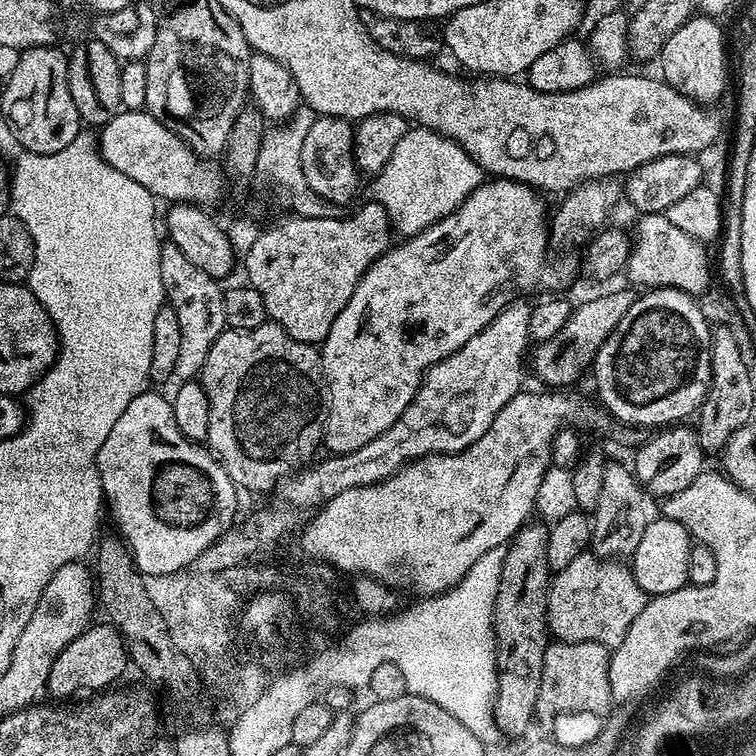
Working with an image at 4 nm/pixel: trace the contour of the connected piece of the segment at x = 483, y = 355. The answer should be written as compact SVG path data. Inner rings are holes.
M520 303L507 304L483 330L474 334L470 342L466 342L466 346L462 346L457 352L450 354L433 368L429 368L410 406L402 410L394 426L390 426L382 434L378 434L378 438L366 442L366 446L358 450L332 454L327 457L329 460L317 459L311 466L301 468L299 472L287 477L279 485L278 493L280 492L281 498L286 503L293 504L293 506L288 505L293 509L310 508L314 504L322 506L330 498L342 494L342 490L365 488L367 484L379 484L387 476L392 476L398 469L404 467L405 464L411 464L414 460L420 460L424 456L461 452L474 442L478 442L478 438L482 438L482 434L490 430L490 422L498 418L498 410L502 410L502 406L506 406L506 402L513 400L522 390L523 384L520 383L524 380L524 355L527 357L530 352L528 327L532 304Z

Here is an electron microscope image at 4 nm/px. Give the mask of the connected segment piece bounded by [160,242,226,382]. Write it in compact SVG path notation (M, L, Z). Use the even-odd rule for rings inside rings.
M164 242L160 245L160 273L162 274L162 290L167 307L174 310L174 314L178 314L178 327L182 329L182 347L178 354L178 366L174 373L177 381L197 379L202 370L202 366L206 362L206 354L210 354L210 346L214 346L214 342L226 330L224 322L224 288L214 279L210 278L210 274L202 274L202 270L198 270L198 266L194 266L186 259L186 254L182 254L182 250L178 250L178 246L174 246L170 242Z

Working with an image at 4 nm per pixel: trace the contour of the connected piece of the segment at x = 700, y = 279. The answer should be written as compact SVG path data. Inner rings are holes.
M649 212L643 213L638 219L639 222L636 226L636 236L634 232L633 243L632 243L632 252L628 256L628 263L626 265L626 273L628 272L629 278L636 284L642 285L642 288L646 287L647 289L653 288L681 288L684 292L687 292L689 296L693 298L700 298L700 295L703 294L704 291L707 290L708 287L711 286L712 280L714 284L714 268L713 265L710 263L710 256L708 260L708 252L703 243L699 240L695 240L694 238L690 238L688 234L682 234L682 230L678 230L678 226L674 226L670 222L670 218L666 214L661 214L658 212Z

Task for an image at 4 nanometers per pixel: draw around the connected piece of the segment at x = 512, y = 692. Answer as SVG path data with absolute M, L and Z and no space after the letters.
M529 522L512 537L502 562L498 598L492 611L492 639L496 642L496 700L492 704L492 716L505 737L522 735L534 724L536 715L542 662L550 643L544 619L550 583L547 541L548 528Z

